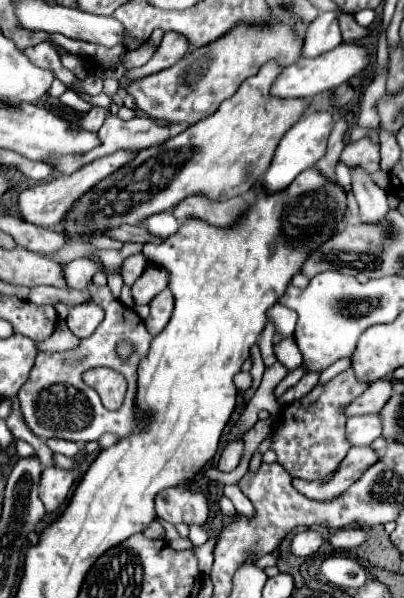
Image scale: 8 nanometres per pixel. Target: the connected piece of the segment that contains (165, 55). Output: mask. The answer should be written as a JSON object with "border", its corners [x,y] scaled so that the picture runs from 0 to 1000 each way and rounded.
{"border":[[[408,55],[399,72],[394,72],[394,82],[384,85],[384,92],[354,112],[309,119],[304,132],[295,135],[295,145],[309,152],[314,142],[324,142],[329,135],[339,135],[349,129],[364,129],[364,125],[379,125],[379,122],[394,122],[394,119],[433,109],[463,89],[463,82],[468,82],[468,69],[453,59]]]}

